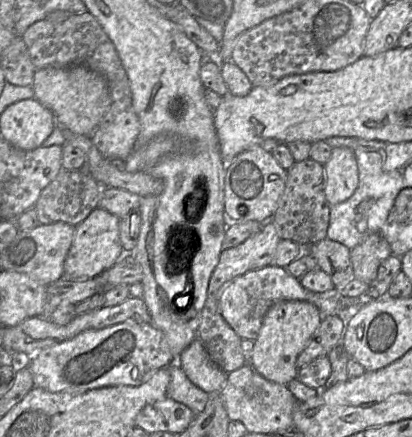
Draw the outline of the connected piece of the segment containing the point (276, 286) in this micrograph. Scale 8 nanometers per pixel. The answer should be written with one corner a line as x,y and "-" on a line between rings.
269,265
233,279
221,291
220,312
224,320
242,339
255,341
267,311
281,301
305,301
315,305
323,317
339,316
342,311
341,296
335,289
315,293
302,287
300,280
288,273
286,268

